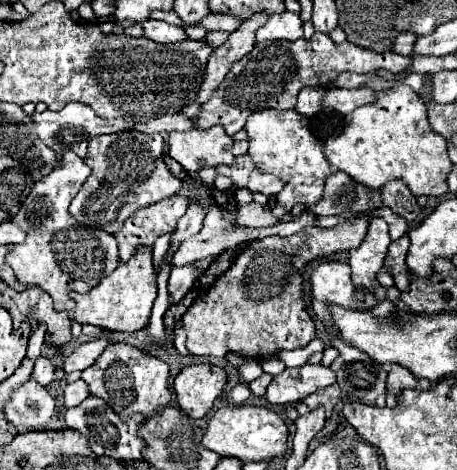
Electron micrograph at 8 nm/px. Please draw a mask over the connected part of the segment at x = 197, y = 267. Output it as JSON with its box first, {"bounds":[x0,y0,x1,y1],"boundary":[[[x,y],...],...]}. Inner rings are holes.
{"bounds":[168,257,216,301],"boundary":[[[206,257],[206,259],[198,259],[194,263],[190,263],[190,265],[184,265],[184,267],[174,267],[172,273],[170,273],[170,279],[168,279],[170,297],[174,301],[180,301],[190,291],[194,281],[210,267],[210,263],[214,259],[216,257]]]}

